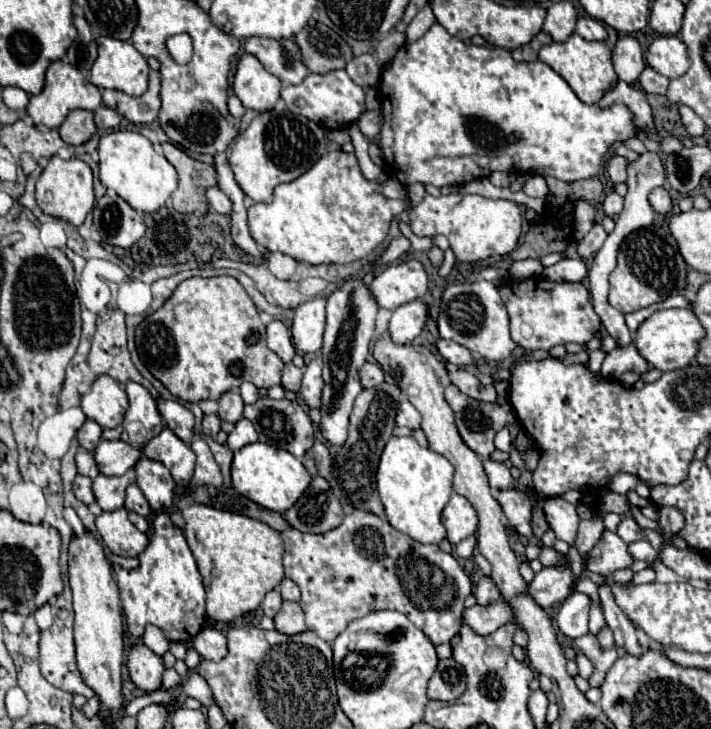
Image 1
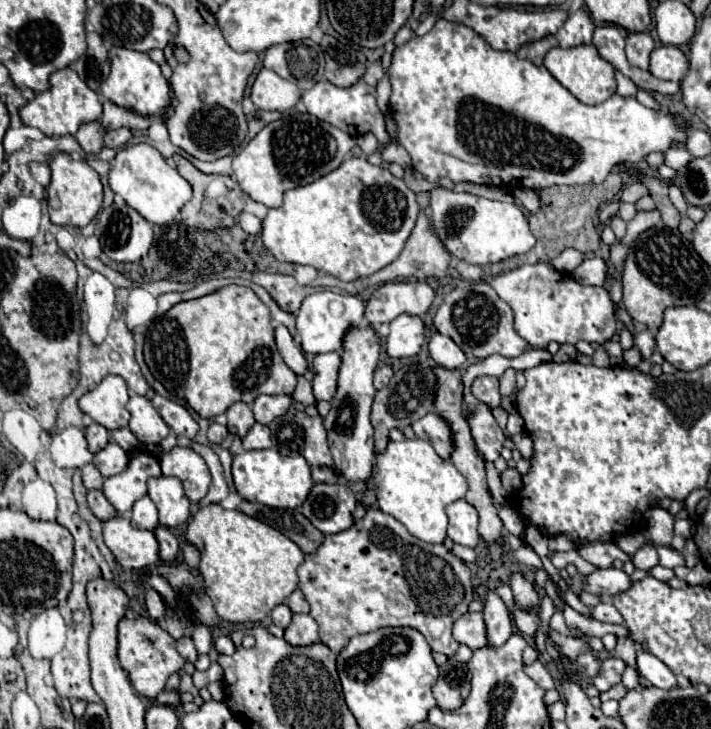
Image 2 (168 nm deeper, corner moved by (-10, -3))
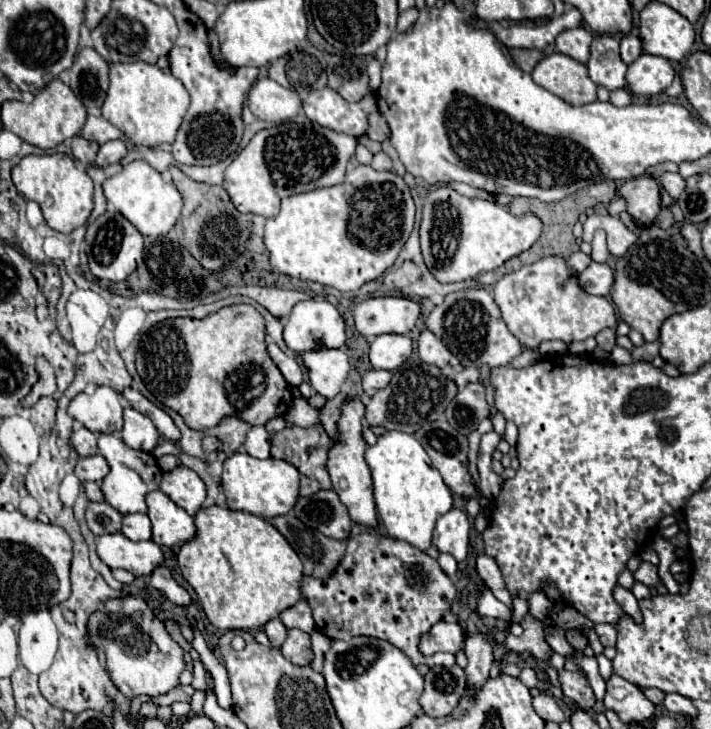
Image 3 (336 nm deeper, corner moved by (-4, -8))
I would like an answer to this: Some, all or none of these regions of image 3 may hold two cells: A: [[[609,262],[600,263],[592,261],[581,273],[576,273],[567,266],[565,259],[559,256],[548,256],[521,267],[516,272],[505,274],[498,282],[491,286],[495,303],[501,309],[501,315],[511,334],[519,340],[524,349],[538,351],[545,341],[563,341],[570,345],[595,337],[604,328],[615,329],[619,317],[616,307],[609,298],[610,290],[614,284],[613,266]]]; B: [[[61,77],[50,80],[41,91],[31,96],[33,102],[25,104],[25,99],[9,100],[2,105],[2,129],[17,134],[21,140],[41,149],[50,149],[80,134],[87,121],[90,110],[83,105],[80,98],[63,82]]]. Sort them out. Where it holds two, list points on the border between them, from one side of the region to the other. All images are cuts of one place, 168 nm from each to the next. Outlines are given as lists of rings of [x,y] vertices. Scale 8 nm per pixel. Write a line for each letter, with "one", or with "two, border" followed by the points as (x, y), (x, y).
A: two, border (578, 273), (576, 275), (577, 283), (583, 290), (591, 294), (608, 297)
B: one

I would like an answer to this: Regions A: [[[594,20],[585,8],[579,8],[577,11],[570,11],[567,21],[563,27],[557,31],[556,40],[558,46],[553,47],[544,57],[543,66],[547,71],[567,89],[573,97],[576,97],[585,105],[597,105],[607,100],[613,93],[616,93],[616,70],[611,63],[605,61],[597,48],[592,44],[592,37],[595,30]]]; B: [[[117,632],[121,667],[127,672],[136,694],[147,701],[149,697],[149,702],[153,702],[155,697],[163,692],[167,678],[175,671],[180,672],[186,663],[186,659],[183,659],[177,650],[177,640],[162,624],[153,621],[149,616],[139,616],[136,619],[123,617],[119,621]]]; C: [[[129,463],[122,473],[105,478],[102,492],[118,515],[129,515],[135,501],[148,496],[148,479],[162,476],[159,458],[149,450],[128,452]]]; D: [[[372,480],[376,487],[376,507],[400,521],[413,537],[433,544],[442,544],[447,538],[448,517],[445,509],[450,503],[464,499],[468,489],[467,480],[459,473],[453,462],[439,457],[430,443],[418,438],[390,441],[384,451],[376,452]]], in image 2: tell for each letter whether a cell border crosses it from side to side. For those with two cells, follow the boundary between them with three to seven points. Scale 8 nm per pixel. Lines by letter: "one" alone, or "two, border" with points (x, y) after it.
A: two, border (591, 44), (579, 44), (568, 47), (558, 46)
B: one
C: one
D: one

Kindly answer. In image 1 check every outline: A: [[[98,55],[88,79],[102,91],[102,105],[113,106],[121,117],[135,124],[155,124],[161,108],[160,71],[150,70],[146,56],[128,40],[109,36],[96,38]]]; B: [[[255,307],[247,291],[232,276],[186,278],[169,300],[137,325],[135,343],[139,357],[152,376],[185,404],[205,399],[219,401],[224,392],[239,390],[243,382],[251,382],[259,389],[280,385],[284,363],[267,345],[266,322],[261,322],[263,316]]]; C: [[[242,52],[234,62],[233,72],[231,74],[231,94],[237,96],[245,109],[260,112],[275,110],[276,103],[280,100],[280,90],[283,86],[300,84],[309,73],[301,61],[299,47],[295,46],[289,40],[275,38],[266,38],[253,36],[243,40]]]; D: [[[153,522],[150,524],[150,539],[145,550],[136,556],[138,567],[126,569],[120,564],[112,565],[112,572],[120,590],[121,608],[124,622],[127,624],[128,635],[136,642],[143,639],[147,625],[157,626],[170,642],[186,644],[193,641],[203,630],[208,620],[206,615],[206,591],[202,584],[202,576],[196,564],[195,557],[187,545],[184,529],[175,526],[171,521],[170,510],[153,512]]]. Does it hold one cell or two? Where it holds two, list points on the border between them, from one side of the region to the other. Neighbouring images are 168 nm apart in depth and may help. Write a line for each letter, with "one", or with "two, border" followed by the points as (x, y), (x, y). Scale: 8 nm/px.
A: two, border (150, 70), (146, 89), (139, 95), (134, 96), (119, 89), (101, 90)
B: one
C: two, border (243, 50), (249, 51), (283, 85)
D: one

